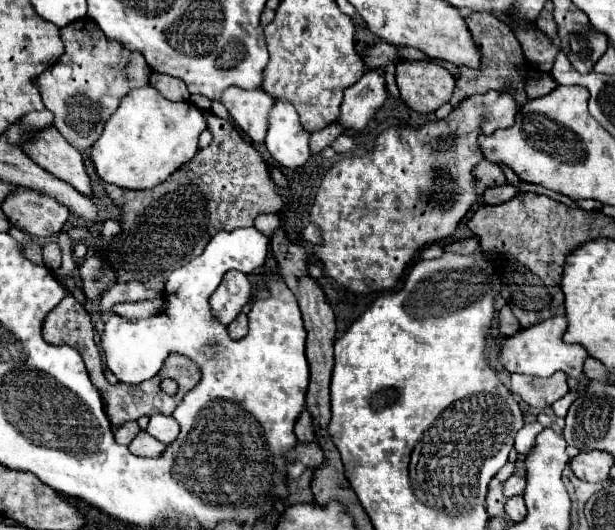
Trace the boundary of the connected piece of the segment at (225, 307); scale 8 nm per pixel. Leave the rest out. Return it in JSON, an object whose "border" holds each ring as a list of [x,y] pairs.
{"border":[[[229,270],[223,276],[223,282],[219,284],[219,288],[209,298],[209,304],[213,314],[217,314],[217,320],[229,324],[251,300],[251,294],[253,290],[251,290],[249,276],[239,270]]]}

